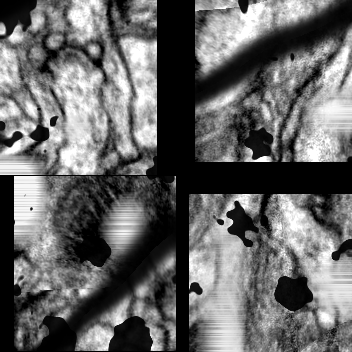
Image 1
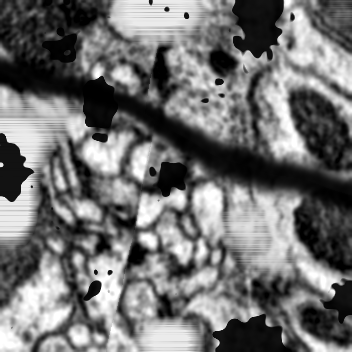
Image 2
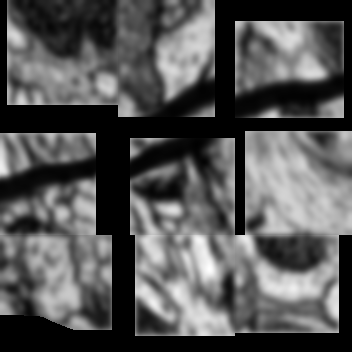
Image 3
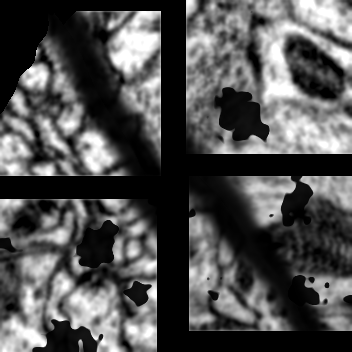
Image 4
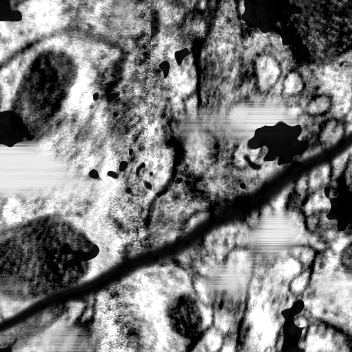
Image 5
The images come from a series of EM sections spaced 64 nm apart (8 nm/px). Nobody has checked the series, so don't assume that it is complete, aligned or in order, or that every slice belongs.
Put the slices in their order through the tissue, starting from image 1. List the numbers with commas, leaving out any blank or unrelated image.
1, 3, 4, 5, 2

